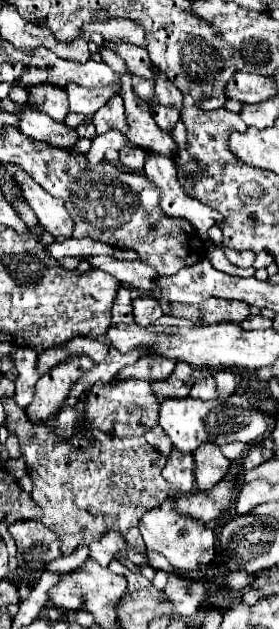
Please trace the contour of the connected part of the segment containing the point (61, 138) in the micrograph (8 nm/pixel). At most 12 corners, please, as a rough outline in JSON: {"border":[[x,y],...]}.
{"border":[[30,107],[16,113],[16,129],[52,147],[78,141],[76,129],[58,125]]}

